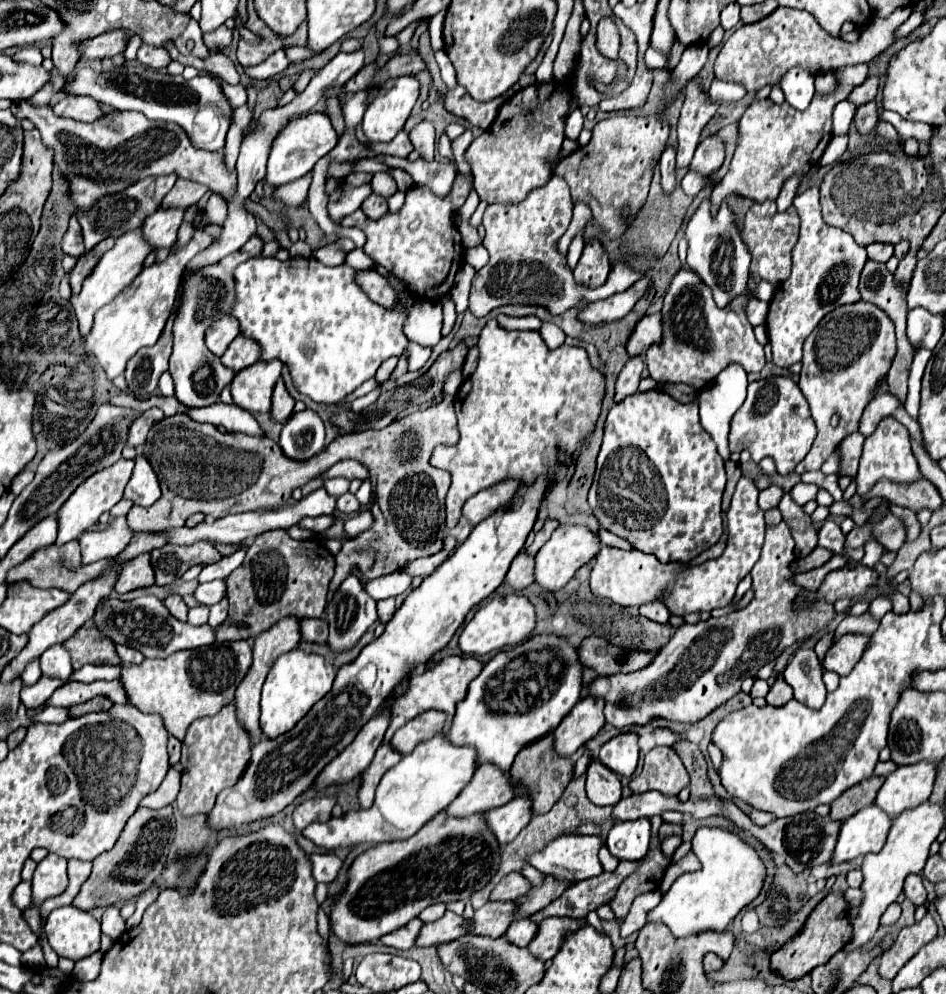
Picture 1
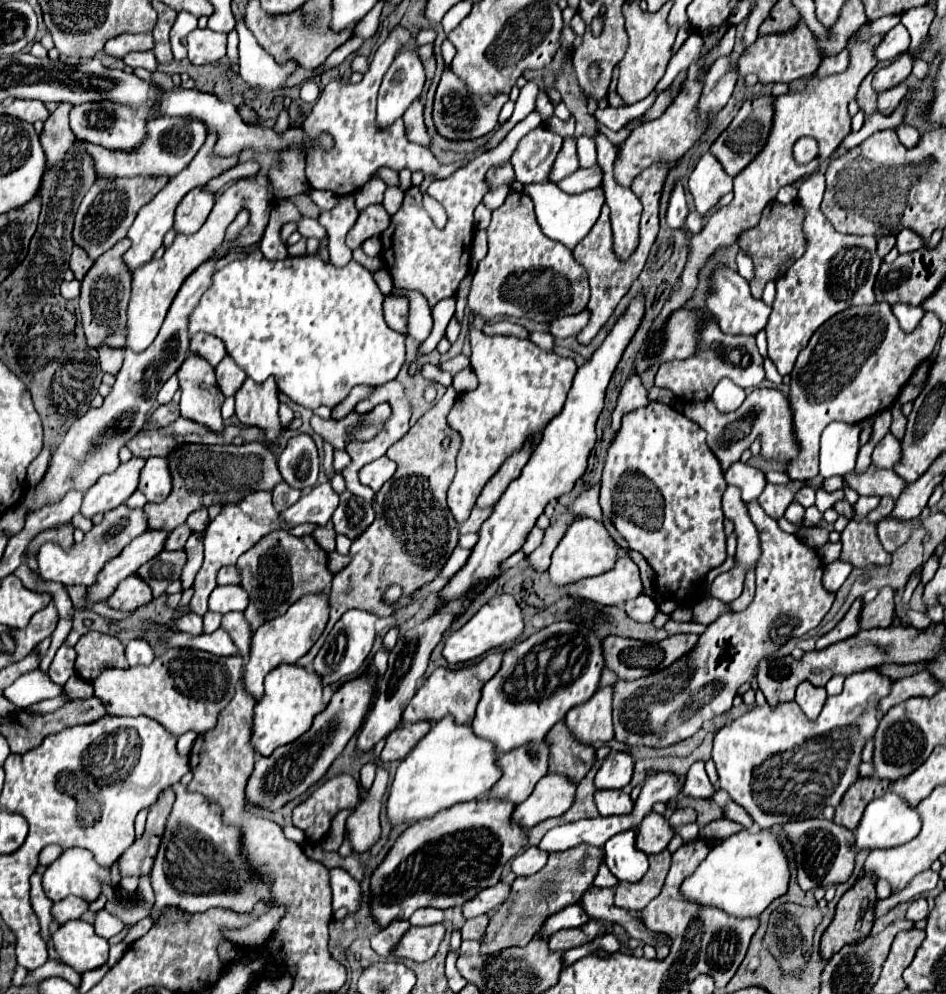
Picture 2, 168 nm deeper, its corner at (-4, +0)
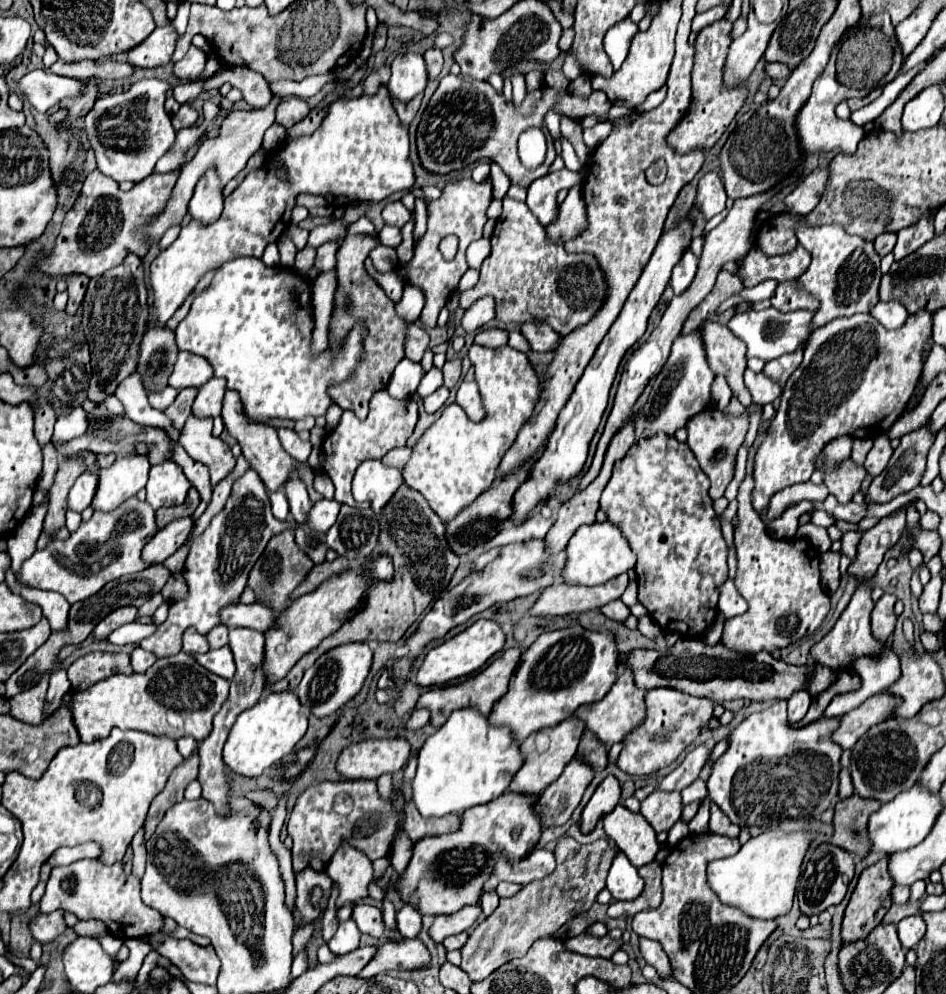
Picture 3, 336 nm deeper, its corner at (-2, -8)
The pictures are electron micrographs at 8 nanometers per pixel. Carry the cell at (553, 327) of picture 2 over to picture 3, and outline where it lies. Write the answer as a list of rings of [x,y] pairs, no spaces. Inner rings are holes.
[[[523,324],[521,326],[523,336],[531,342],[531,350],[537,352],[549,352],[555,350],[557,344],[561,342],[561,336],[547,324]]]

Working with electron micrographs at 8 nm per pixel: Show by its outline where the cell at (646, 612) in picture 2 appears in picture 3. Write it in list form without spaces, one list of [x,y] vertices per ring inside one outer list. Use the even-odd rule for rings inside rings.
[[[617,600],[617,602],[609,602],[607,606],[603,606],[603,610],[601,610],[607,618],[611,618],[611,620],[617,620],[617,622],[625,622],[629,616],[631,616],[631,610],[629,610],[629,606],[627,604],[623,604],[621,600]]]

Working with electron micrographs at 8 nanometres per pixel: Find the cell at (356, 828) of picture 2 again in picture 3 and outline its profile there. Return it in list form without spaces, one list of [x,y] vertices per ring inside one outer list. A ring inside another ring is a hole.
[[[341,842],[325,870],[333,882],[339,884],[337,908],[343,904],[355,904],[367,896],[367,886],[373,880],[373,862],[363,850],[357,850],[349,842]]]

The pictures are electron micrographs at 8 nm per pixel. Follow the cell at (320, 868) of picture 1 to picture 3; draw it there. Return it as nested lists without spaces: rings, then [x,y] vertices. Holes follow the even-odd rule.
[[[353,904],[353,920],[357,922],[359,930],[365,934],[371,934],[375,938],[385,938],[385,940],[401,940],[399,932],[389,932],[383,926],[381,910],[371,904]]]

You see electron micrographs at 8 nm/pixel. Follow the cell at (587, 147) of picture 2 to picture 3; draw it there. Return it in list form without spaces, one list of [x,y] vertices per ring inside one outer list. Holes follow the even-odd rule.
[[[579,182],[557,206],[553,222],[545,226],[545,236],[553,244],[565,244],[581,236],[583,230],[587,230],[587,206],[583,198],[583,182]]]

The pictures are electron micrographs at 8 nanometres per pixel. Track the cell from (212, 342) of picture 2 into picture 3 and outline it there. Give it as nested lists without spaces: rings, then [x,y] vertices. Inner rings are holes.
[[[181,352],[175,364],[175,370],[171,374],[169,386],[179,388],[179,390],[187,386],[199,388],[211,378],[213,378],[213,366],[209,364],[207,358],[191,354],[191,352]]]

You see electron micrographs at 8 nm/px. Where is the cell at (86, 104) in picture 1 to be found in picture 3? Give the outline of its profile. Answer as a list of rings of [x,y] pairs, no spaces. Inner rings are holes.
[[[139,80],[139,82],[131,84],[129,90],[121,92],[121,94],[105,94],[95,102],[91,112],[85,116],[85,134],[95,152],[97,166],[105,176],[109,176],[117,182],[125,182],[125,180],[141,182],[143,178],[147,178],[153,172],[155,162],[173,146],[175,128],[171,124],[171,116],[165,112],[165,92],[169,88],[171,88],[171,84],[167,84],[163,80]]]

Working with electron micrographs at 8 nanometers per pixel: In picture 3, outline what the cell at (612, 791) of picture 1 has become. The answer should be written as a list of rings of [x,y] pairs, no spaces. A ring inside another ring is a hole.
[[[617,804],[611,814],[603,816],[603,828],[637,868],[653,862],[655,854],[663,848],[663,844],[657,842],[657,832],[651,824],[623,804]]]

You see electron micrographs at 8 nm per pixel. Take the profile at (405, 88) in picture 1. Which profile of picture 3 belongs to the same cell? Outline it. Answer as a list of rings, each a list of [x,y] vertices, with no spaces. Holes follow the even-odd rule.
[[[405,52],[397,54],[391,62],[391,78],[389,78],[389,94],[401,102],[409,102],[417,94],[425,90],[427,72],[421,54]]]

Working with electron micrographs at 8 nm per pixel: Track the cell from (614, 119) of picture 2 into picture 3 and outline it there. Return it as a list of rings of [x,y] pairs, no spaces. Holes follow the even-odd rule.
[[[571,50],[567,52],[567,58],[565,58],[565,66],[563,66],[563,72],[565,72],[565,76],[567,76],[569,80],[575,80],[575,78],[581,74],[581,70],[579,70],[579,66],[577,66],[575,58],[571,58]]]

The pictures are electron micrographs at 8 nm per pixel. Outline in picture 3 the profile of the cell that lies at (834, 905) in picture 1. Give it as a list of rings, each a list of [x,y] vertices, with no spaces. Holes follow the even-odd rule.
[[[881,858],[877,864],[865,868],[859,876],[859,882],[851,894],[851,900],[847,904],[847,910],[845,910],[845,916],[843,916],[843,928],[841,928],[841,938],[843,938],[843,944],[851,944],[855,940],[861,940],[861,938],[867,938],[869,932],[881,924],[883,916],[887,914],[887,910],[891,908],[891,892],[893,888],[893,882],[891,882],[891,876],[887,874],[887,858]]]

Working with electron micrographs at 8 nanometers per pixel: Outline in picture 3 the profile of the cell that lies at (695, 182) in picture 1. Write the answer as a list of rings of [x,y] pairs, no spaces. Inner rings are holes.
[[[707,172],[697,186],[695,208],[703,214],[705,220],[711,220],[715,214],[725,210],[725,200],[727,200],[727,194],[723,190],[721,176],[717,172]]]

